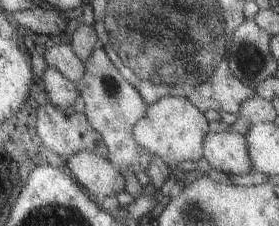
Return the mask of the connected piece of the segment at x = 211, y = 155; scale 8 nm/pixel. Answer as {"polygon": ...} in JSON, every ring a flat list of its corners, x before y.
{"polygon":[[236,132,207,133,201,143,202,157,210,168,227,176,244,175,252,169,244,135]]}

